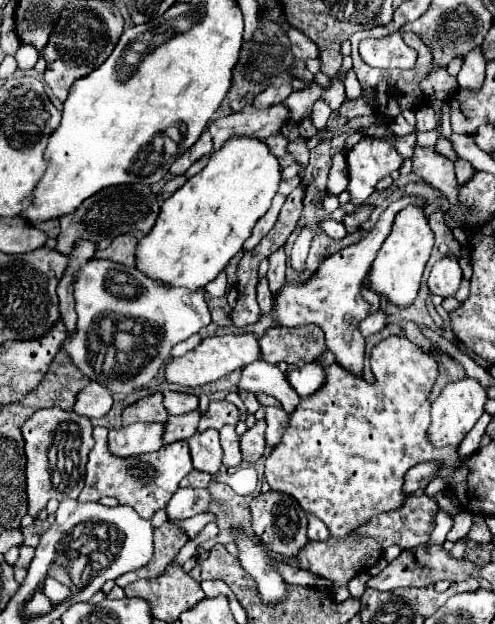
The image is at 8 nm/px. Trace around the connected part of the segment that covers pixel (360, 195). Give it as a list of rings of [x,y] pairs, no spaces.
[[[366,137],[346,155],[348,161],[348,191],[354,205],[362,205],[376,189],[376,183],[400,169],[402,155],[384,139]]]

